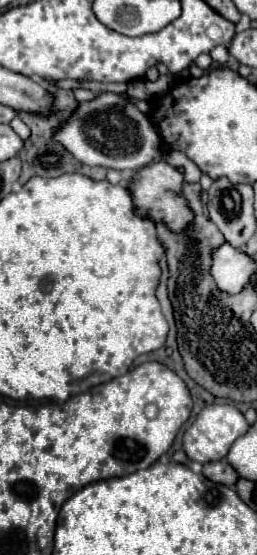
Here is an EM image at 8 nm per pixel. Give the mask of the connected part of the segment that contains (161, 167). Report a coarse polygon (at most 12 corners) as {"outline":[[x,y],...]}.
{"outline":[[163,161],[133,173],[135,213],[179,227],[191,211],[171,195],[183,173]]}

